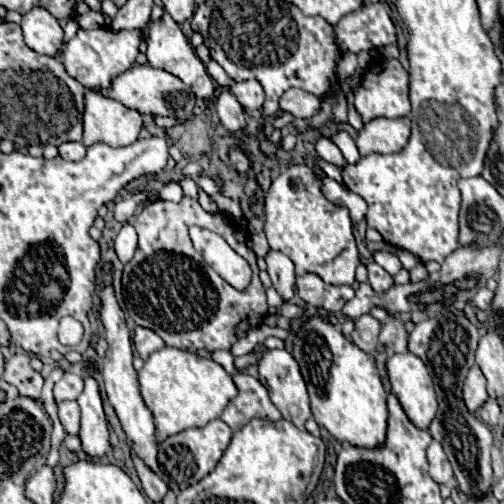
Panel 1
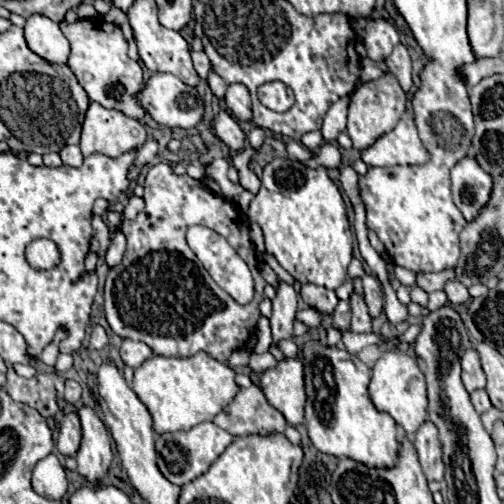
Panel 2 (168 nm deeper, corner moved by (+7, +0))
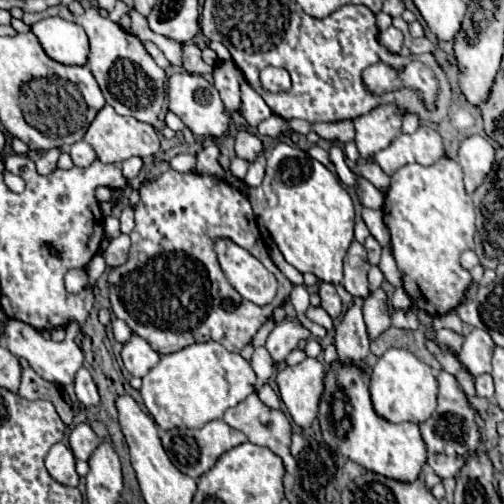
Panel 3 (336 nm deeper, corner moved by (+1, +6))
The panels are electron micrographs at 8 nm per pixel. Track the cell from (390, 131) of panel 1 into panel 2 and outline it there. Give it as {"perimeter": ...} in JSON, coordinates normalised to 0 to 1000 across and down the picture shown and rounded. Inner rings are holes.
{"perimeter":[[[802,230],[778,262],[750,274],[734,294],[718,302],[718,317],[730,329],[833,329],[853,317],[853,302],[829,274],[817,230]]]}

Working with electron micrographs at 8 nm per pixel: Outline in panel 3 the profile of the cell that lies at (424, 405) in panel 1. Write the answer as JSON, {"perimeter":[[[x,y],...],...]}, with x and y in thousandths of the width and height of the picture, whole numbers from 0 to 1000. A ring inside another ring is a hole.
{"perimeter":[[[802,690],[766,694],[750,710],[734,746],[734,782],[742,813],[774,837],[845,837],[865,810],[865,778],[869,758],[861,750],[857,730]]]}

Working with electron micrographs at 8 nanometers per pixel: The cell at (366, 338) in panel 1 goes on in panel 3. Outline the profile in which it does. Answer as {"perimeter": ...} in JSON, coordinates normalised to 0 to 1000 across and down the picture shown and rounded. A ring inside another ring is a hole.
{"perimeter":[[[706,476],[698,480],[687,512],[683,512],[683,556],[679,567],[702,587],[702,591],[726,591],[734,583],[726,544],[734,536],[726,496]]]}

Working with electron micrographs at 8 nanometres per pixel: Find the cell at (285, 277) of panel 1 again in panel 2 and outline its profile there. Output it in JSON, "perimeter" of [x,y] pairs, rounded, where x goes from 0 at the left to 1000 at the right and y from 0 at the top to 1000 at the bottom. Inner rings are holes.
{"perimeter":[[[556,556],[556,567],[548,575],[548,591],[540,599],[544,623],[536,631],[540,651],[540,687],[548,687],[556,675],[579,671],[579,651],[587,635],[587,575]]]}

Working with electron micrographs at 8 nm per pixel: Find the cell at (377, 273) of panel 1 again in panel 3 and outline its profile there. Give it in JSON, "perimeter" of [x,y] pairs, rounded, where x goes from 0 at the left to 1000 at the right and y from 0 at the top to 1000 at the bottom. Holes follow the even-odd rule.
{"perimeter":[[[758,571],[734,579],[734,587],[722,595],[722,639],[734,671],[754,667],[774,647],[770,587]]]}

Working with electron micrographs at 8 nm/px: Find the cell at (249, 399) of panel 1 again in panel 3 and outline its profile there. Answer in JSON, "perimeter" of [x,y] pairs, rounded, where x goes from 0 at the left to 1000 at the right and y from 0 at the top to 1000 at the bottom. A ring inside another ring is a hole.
{"perimeter":[[[500,778],[500,782],[496,782],[488,794],[480,794],[472,806],[448,813],[448,821],[444,821],[444,837],[456,841],[460,849],[484,857],[484,861],[492,865],[496,877],[504,877],[504,881],[512,881],[512,885],[528,885],[528,889],[544,893],[544,901],[552,901],[552,905],[560,909],[560,917],[563,917],[563,925],[567,925],[563,968],[575,972],[575,968],[579,968],[579,956],[583,956],[579,940],[583,940],[587,913],[583,913],[579,901],[575,901],[575,865],[579,865],[579,845],[575,845],[567,821],[563,821],[560,813],[532,810],[532,806],[512,790],[512,782]]]}

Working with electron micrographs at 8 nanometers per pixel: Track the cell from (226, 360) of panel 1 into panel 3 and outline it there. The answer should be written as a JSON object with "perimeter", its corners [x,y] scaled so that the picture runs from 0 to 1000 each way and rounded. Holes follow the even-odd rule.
{"perimeter":[[[536,762],[516,766],[516,770],[512,770],[512,786],[516,786],[516,794],[520,794],[528,806],[536,806],[536,810],[556,810],[556,790],[552,790],[552,782],[536,770]]]}

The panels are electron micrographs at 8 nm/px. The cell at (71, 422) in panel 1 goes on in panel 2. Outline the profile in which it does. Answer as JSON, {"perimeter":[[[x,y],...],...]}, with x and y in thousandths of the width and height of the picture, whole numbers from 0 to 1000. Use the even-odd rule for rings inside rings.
{"perimeter":[[[131,821],[123,829],[119,841],[119,857],[115,857],[115,877],[111,889],[119,893],[119,901],[127,905],[151,905],[155,889],[159,889],[159,833],[151,821]]]}

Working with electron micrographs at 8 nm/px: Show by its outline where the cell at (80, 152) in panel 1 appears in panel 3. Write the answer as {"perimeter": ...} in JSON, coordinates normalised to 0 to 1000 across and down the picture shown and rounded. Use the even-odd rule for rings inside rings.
{"perimeter":[[[151,282],[151,286],[143,286],[139,310],[143,310],[147,325],[151,325],[151,329],[163,329],[163,333],[167,333],[167,329],[179,329],[179,321],[190,317],[190,306],[187,306],[183,290],[171,286],[171,282]]]}

